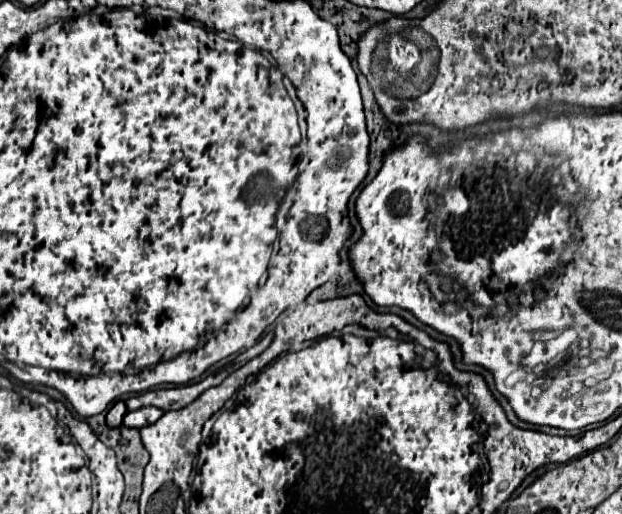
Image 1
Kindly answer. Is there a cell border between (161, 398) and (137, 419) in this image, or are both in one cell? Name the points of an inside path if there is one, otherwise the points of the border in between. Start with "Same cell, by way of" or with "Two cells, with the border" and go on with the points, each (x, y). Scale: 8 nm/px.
Two cells, with the border (127, 412), (136, 411), (137, 409), (142, 409), (143, 407), (150, 406), (157, 407), (157, 409), (163, 410), (164, 412)

